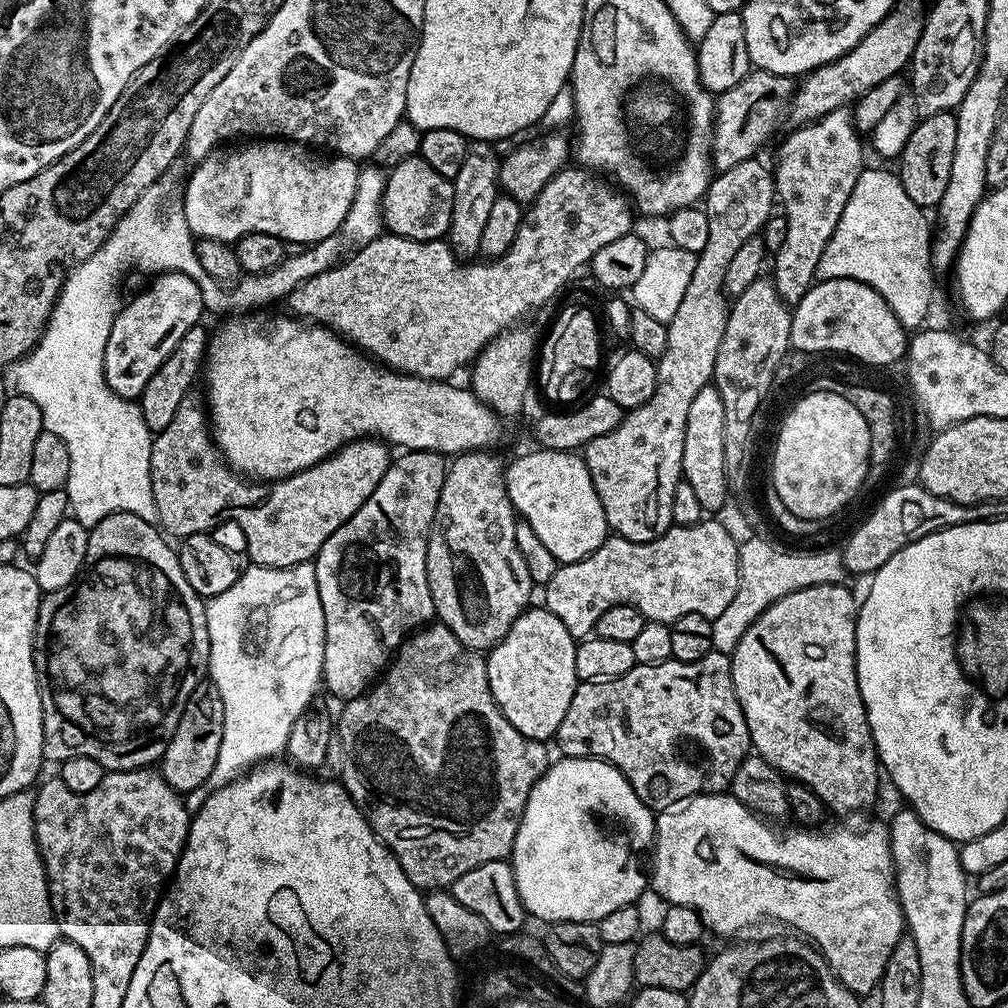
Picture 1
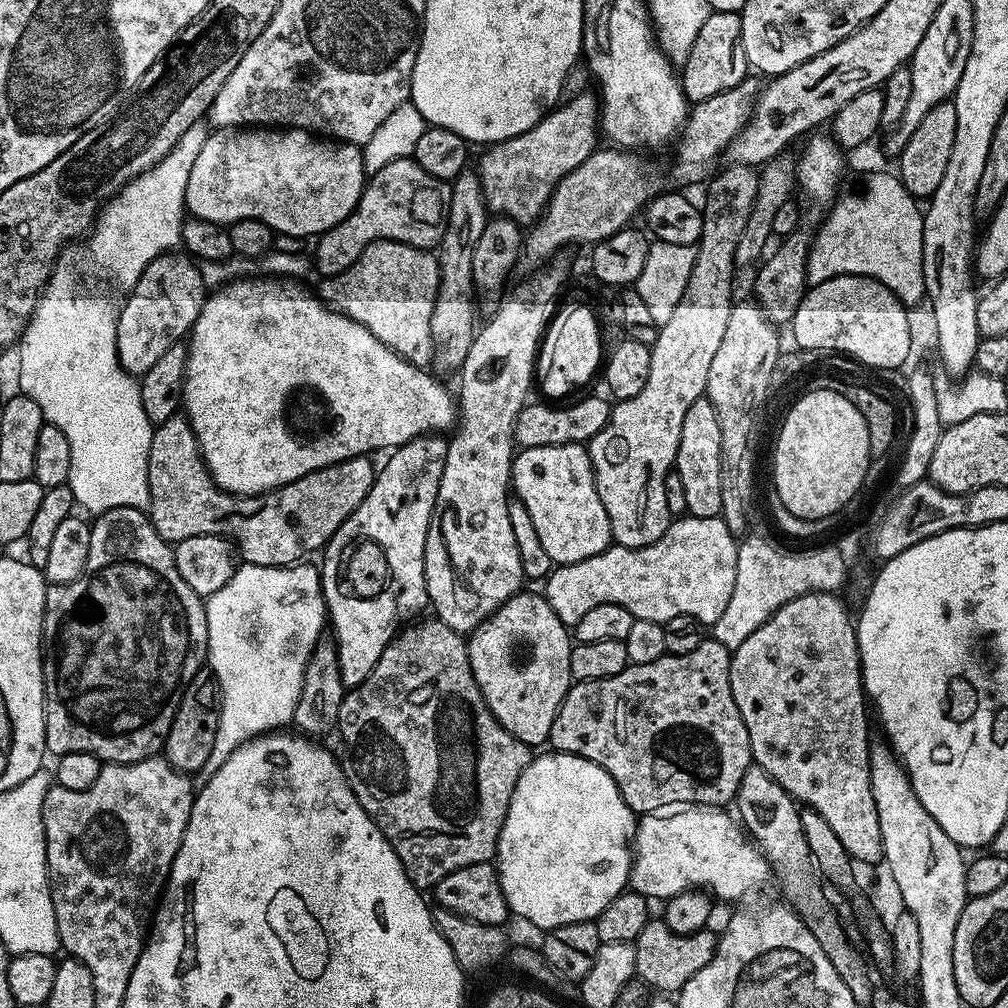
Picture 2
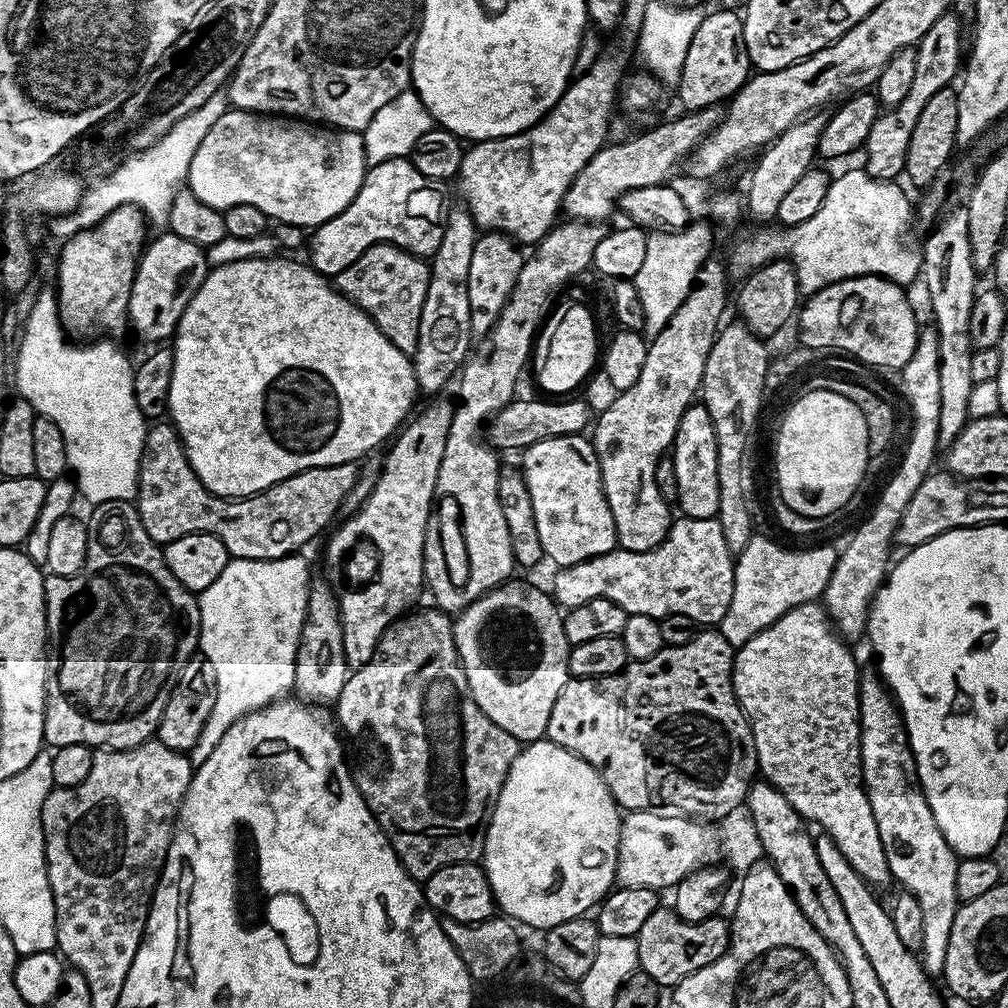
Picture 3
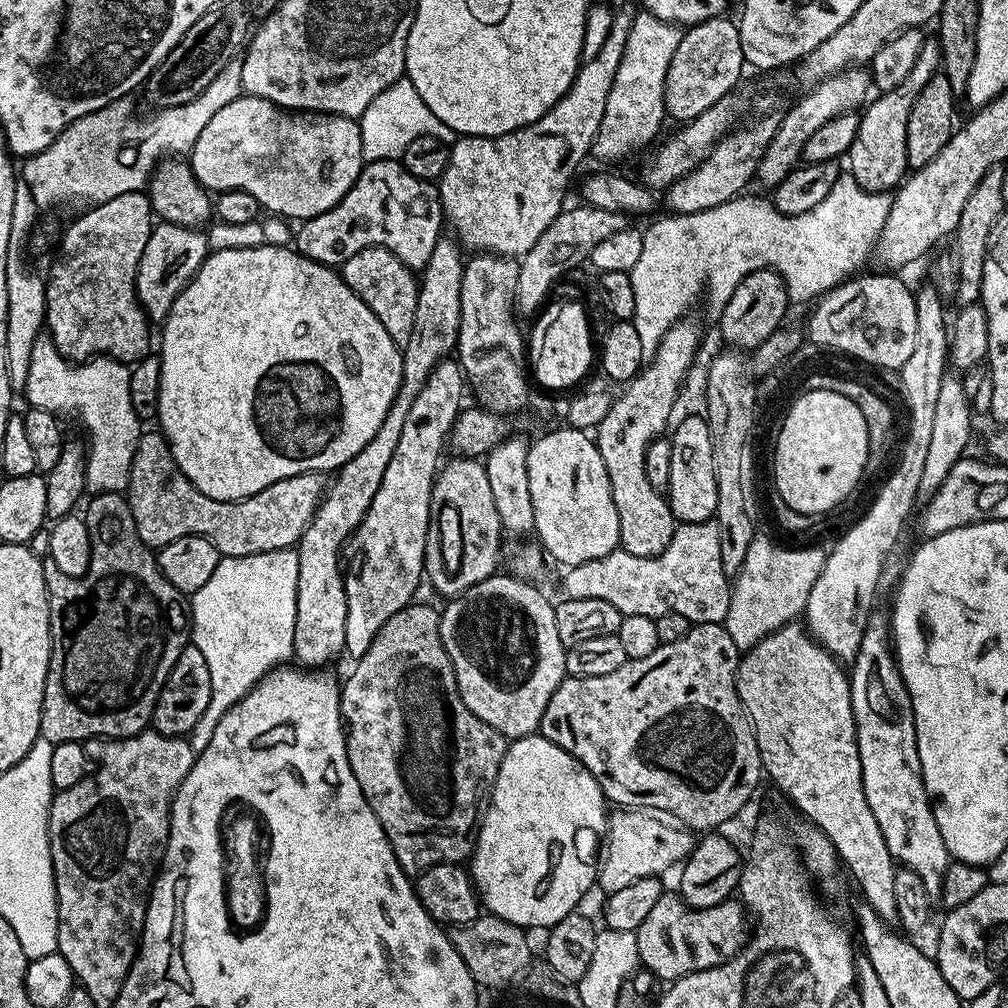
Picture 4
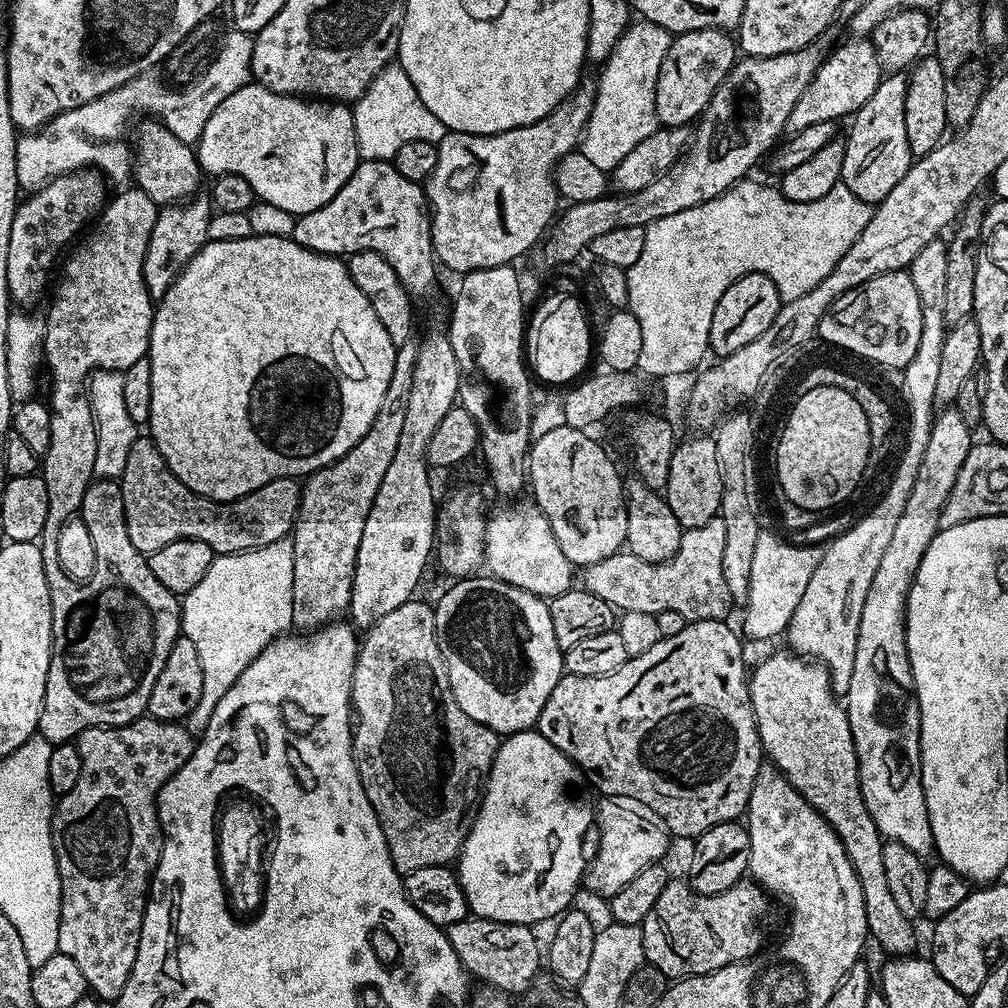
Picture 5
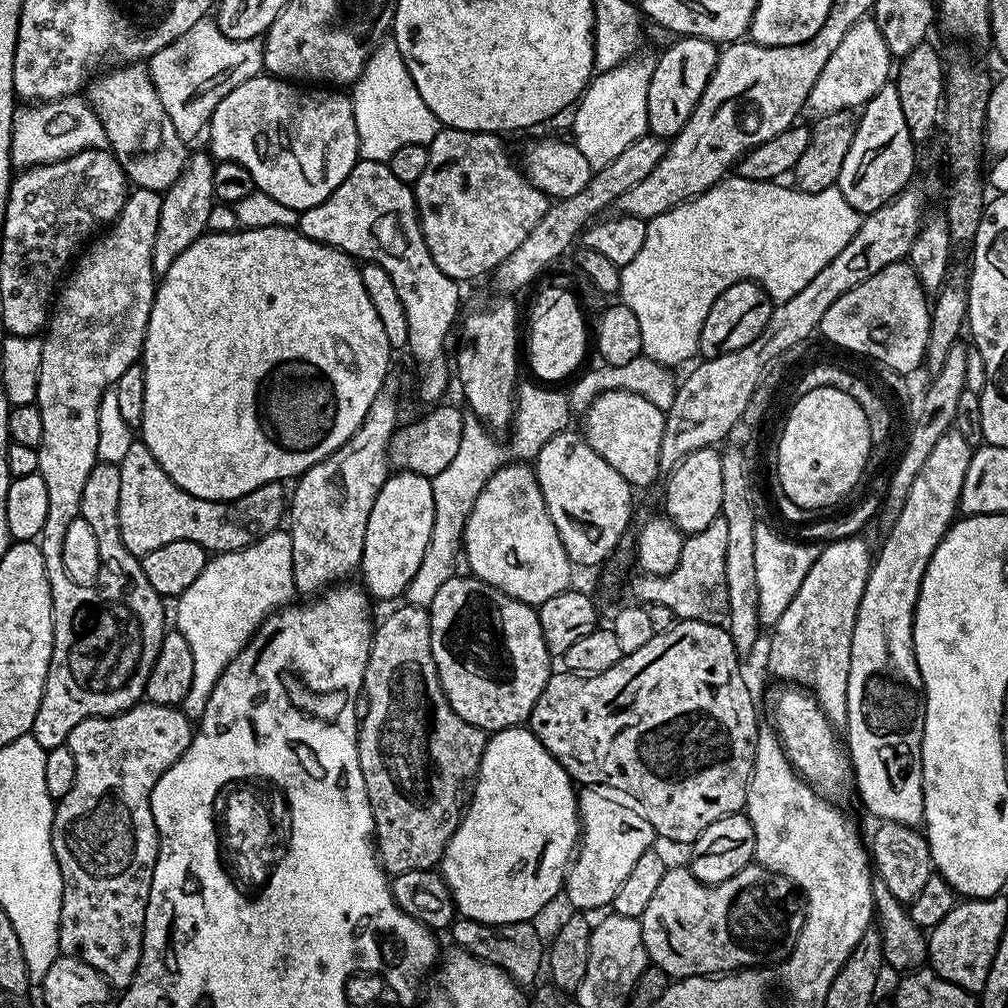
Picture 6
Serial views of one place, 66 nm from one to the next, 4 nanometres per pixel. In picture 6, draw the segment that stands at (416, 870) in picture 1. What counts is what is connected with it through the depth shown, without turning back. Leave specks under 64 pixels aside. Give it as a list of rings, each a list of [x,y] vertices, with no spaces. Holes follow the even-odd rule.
[[[404,602],[401,608],[396,608],[384,621],[375,625],[372,634],[372,649],[364,675],[363,695],[368,696],[368,709],[363,709],[362,719],[358,724],[358,762],[362,766],[362,778],[366,782],[366,794],[370,798],[370,810],[374,818],[374,847],[378,857],[378,863],[389,877],[398,874],[406,874],[406,870],[435,869],[444,857],[446,846],[454,834],[454,830],[460,824],[462,815],[462,800],[460,804],[460,787],[464,779],[475,777],[476,771],[480,769],[480,759],[488,745],[489,733],[484,729],[466,722],[466,718],[458,718],[458,714],[450,706],[446,694],[442,690],[442,682],[438,678],[438,670],[434,666],[434,658],[430,650],[430,622],[428,621],[428,609],[416,608],[414,605]]]

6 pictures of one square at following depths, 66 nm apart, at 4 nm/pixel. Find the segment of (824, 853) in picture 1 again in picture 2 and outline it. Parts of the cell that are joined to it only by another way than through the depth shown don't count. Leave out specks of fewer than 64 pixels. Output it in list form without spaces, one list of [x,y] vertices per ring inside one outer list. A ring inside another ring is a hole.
[[[698,804],[684,806],[667,814],[641,815],[636,826],[631,891],[641,892],[652,902],[667,902],[673,896],[696,889],[707,890],[717,901],[740,900],[751,888],[756,888],[764,879],[769,879],[768,862],[760,849],[749,839],[745,829],[733,817],[732,821],[726,813],[724,808]]]

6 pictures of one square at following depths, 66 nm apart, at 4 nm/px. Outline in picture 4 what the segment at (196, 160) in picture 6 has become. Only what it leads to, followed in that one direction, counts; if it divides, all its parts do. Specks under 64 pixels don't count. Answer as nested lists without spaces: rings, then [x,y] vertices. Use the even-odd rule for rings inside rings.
[[[167,222],[157,223],[153,227],[150,242],[146,242],[146,250],[142,250],[142,262],[138,262],[136,275],[136,293],[149,321],[163,322],[168,317],[170,306],[174,306],[174,298],[182,294],[208,257],[210,245],[202,233],[195,228],[183,228]]]

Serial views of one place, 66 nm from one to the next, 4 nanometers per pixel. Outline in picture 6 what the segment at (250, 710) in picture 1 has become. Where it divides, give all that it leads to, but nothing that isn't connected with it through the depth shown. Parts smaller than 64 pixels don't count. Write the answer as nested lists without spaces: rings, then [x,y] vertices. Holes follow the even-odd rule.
[[[286,530],[271,532],[242,550],[221,552],[209,559],[202,574],[198,574],[198,578],[190,586],[190,590],[183,592],[175,601],[175,627],[186,638],[186,642],[190,642],[190,654],[194,654],[194,679],[190,682],[189,693],[178,706],[181,712],[187,714],[189,720],[199,721],[201,714],[206,710],[206,702],[226,666],[248,644],[248,639],[255,634],[260,623],[273,612],[285,607],[293,599],[295,592],[294,546],[292,536]]]

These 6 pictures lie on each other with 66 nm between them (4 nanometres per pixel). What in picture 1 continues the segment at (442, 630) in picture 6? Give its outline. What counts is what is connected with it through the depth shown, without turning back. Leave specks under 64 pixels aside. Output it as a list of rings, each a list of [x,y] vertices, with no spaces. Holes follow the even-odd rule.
[[[529,606],[486,656],[490,694],[504,717],[531,740],[548,742],[562,726],[576,693],[574,654],[577,641],[546,606]]]

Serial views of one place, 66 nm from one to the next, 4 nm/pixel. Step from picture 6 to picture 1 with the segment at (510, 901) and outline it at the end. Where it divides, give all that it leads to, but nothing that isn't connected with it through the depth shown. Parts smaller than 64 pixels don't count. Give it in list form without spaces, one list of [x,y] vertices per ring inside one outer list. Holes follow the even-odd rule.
[[[569,756],[560,758],[560,761],[549,763],[548,769],[540,776],[540,781],[530,790],[530,798],[524,807],[524,813],[518,826],[518,834],[514,838],[514,846],[510,863],[514,870],[514,882],[518,886],[518,898],[522,898],[522,906],[529,917],[536,920],[545,920],[545,925],[551,926],[562,922],[586,922],[587,924],[599,922],[606,918],[606,914],[613,910],[622,910],[622,906],[630,906],[639,901],[644,888],[649,887],[650,880],[646,875],[646,868],[640,863],[645,863],[646,853],[653,847],[656,838],[657,813],[648,807],[638,794],[634,794],[634,786],[630,786],[628,779],[622,775],[612,764],[604,760],[594,760],[586,756]]]

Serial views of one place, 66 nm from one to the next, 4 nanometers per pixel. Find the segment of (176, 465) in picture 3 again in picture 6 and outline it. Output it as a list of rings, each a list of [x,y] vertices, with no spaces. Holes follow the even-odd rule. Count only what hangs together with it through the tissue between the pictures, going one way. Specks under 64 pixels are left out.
[[[133,439],[126,458],[118,465],[122,474],[122,491],[118,494],[118,526],[122,542],[130,554],[142,557],[169,542],[198,542],[209,554],[233,552],[277,531],[286,516],[286,488],[283,483],[258,486],[237,500],[198,498],[178,486],[158,466],[154,454],[144,441]]]

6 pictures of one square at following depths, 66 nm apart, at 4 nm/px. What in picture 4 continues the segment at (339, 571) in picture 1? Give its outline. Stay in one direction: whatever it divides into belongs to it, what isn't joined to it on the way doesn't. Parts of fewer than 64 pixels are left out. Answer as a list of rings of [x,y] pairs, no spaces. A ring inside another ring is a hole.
[[[449,358],[430,374],[426,386],[414,398],[414,406],[410,406],[410,414],[406,414],[406,423],[402,426],[402,434],[398,437],[398,446],[390,458],[390,466],[386,466],[386,475],[382,477],[382,486],[378,486],[378,494],[374,494],[374,502],[370,502],[370,510],[362,518],[362,522],[354,530],[354,534],[344,545],[342,553],[342,571],[344,573],[344,589],[346,590],[346,638],[344,652],[359,658],[370,650],[370,642],[382,630],[382,626],[398,610],[413,603],[416,587],[424,576],[424,547],[428,533],[430,518],[430,502],[432,486],[436,483],[436,474],[441,467],[440,451],[446,448],[456,425],[456,417],[462,411],[466,396],[466,377],[457,361]]]

